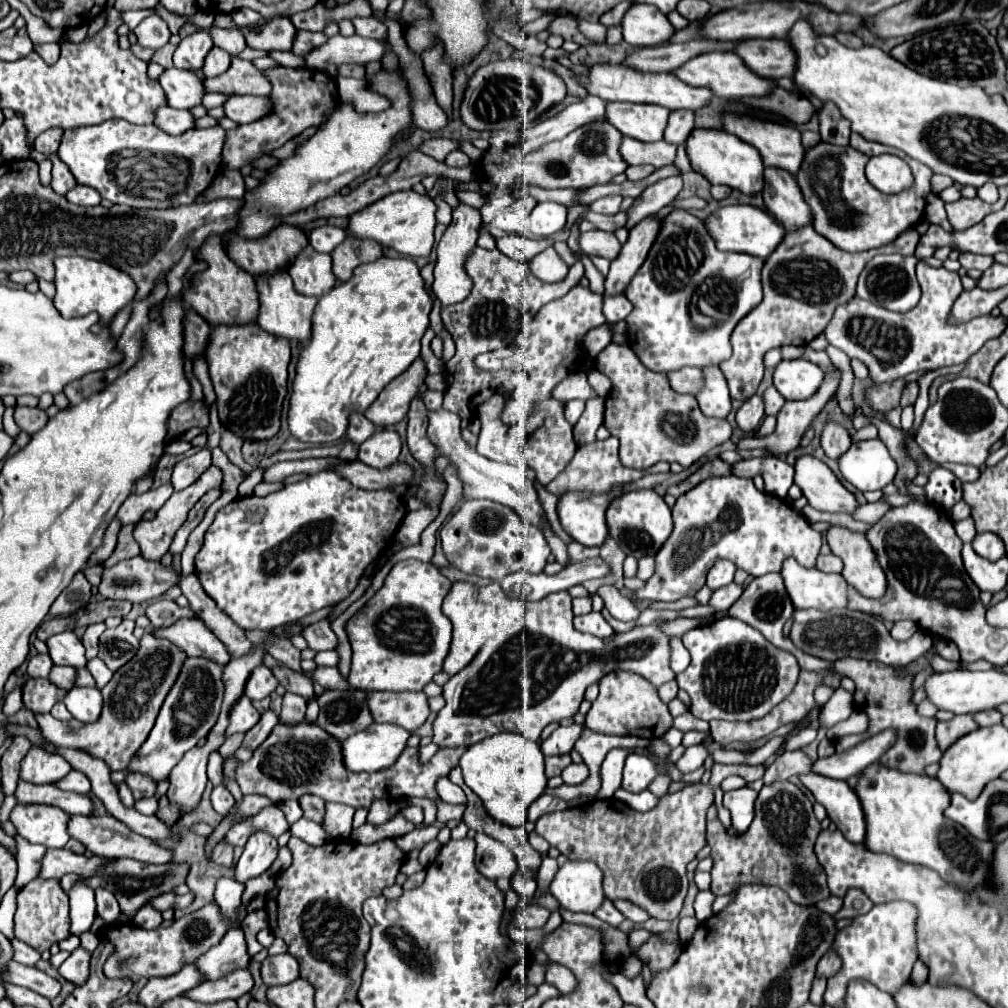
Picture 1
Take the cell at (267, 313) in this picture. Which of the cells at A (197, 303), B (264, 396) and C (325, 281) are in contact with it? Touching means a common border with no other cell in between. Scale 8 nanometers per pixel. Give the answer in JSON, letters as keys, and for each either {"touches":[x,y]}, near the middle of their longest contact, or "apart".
{"A":{"touches":[259,300]},"B":{"touches":[272,334]},"C":{"touches":[296,290]}}

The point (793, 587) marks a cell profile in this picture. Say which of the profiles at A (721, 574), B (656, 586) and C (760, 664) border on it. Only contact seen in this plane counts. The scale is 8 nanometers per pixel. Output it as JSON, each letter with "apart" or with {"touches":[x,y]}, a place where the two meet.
{"A":"apart","B":{"touches":[797,562]},"C":"apart"}

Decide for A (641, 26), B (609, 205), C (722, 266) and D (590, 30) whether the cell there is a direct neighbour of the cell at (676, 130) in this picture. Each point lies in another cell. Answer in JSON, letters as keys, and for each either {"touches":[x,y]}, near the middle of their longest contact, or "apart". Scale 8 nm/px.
{"A":"apart","B":"apart","C":"apart","D":"apart"}

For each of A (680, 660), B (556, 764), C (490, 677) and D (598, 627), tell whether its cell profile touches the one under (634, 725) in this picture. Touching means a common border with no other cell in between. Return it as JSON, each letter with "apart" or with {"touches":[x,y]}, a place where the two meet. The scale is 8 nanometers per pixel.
{"A":"apart","B":"apart","C":{"touches":[631,672]},"D":"apart"}

